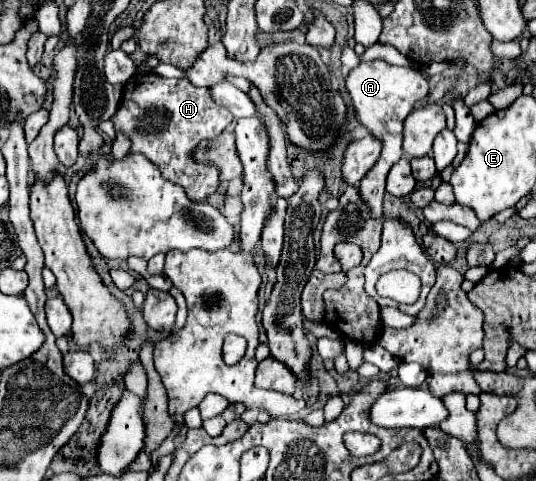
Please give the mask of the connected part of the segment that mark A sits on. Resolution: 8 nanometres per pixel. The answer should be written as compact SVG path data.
M384 60L360 62L346 78L346 92L352 100L358 122L382 142L382 152L378 162L370 168L370 172L360 182L362 198L370 204L374 216L382 216L382 196L386 192L386 176L390 168L404 156L402 152L402 122L414 110L416 102L420 102L428 94L428 80L416 68L392 66Z

